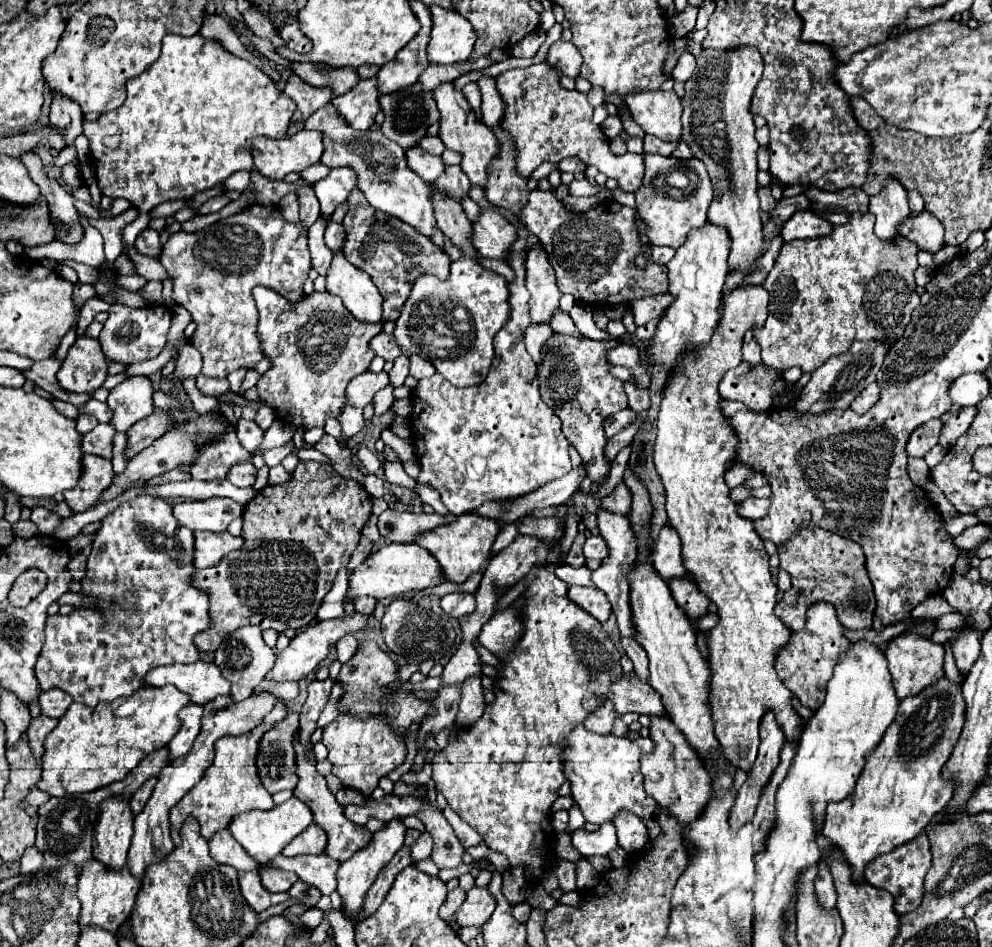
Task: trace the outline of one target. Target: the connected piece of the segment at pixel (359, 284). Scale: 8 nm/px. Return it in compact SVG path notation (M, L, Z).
M335 253L327 273L327 291L341 297L343 305L357 321L383 323L383 297L367 273L347 263L343 253Z

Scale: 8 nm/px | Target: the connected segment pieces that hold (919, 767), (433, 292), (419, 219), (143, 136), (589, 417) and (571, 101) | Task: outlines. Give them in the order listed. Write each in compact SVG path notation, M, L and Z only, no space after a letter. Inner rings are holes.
M943 677L943 681L923 691L919 697L907 697L907 701L899 703L893 725L883 735L879 747L867 757L853 793L827 807L821 835L839 847L855 881L865 881L865 867L873 859L923 833L953 795L953 785L941 779L941 769L963 727L965 705L961 687Z
M461 257L451 263L449 279L441 281L435 275L423 275L415 281L411 295L397 319L395 339L405 355L419 355L433 363L437 373L441 373L455 387L479 385L487 373L493 359L493 335L511 319L509 287L505 277L481 267L479 263Z
M331 103L315 111L305 122L305 129L323 131L323 145L325 153L321 157L321 163L327 167L343 167L349 165L355 169L359 177L359 189L365 193L367 201L379 209L385 211L411 227L415 227L421 235L431 237L437 231L437 221L435 221L435 209L433 209L433 193L431 185L423 181L415 171L409 169L405 151L395 145L393 141L387 141L381 131L365 131L359 133L351 129L335 111Z
M201 35L163 37L161 57L139 77L127 81L125 103L95 121L83 119L83 133L89 137L91 161L101 193L107 197L123 197L139 209L137 221L123 229L125 247L133 247L137 233L149 223L149 211L159 203L193 197L199 191L221 185L235 171L249 171L253 167L253 139L257 135L283 139L293 111L295 101L287 97L269 75L229 53L219 41L205 41Z
M553 333L549 341L555 341L555 349L543 357L539 371L539 387L543 401L555 411L563 423L563 435L577 449L585 463L587 477L599 487L609 477L611 461L605 455L607 437L603 433L603 421L627 407L627 395L623 383L609 375L611 365L605 359L605 351L615 347L615 341L593 341L571 335Z
M539 63L539 65L529 65L525 69L509 69L505 73L501 73L497 77L497 91L501 95L501 99L507 103L505 115L501 119L501 129L511 135L513 143L515 143L515 171L529 179L531 173L543 163L543 161L553 161L559 163L561 159L565 159L565 155L569 157L579 157L585 165L597 167L601 173L605 173L607 177L617 179L619 187L623 191L635 191L645 175L645 161L643 155L635 155L635 153L625 153L623 157L617 157L611 153L609 149L609 139L605 137L605 133L601 131L599 125L591 123L591 115L593 115L593 107L589 105L585 93L579 91L569 91L565 87L561 87L559 83L559 73L547 65L547 63Z

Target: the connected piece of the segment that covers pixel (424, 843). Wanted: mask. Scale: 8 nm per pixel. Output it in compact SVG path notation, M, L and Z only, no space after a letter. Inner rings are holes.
M425 831L421 833L421 837L415 841L415 845L411 847L411 855L413 855L413 861L419 861L419 859L425 859L431 855L431 849L433 849L433 841L431 841L431 835Z

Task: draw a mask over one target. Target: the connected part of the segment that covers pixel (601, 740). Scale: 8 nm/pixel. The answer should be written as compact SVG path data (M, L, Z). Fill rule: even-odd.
M579 725L575 733L571 733L571 741L567 743L567 749L563 753L563 761L567 779L571 781L571 795L581 807L585 821L603 825L607 821L615 821L619 811L633 813L643 821L655 817L655 799L645 793L643 773L639 771L639 759L651 753L653 747L655 743L649 737L627 739L615 737L611 733L599 735L587 731L583 725Z

